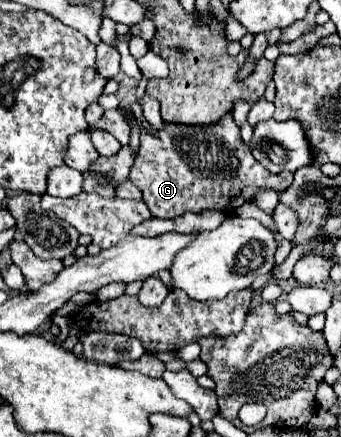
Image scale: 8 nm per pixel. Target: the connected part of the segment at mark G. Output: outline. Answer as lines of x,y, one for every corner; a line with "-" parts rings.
232,115
224,117
216,125
166,125
162,131
146,131
142,127
140,133
140,151
138,159
130,171
130,181
138,185
144,193
144,203
152,209
154,217
172,219
186,211
202,211
202,209
220,209
224,213
234,213
242,203
252,201
258,189
276,189
282,191
292,185
294,173
278,173
272,175
268,169
254,159
250,149
240,139
240,129
232,121

